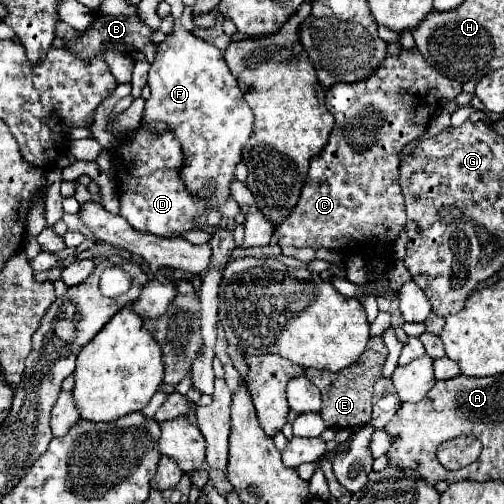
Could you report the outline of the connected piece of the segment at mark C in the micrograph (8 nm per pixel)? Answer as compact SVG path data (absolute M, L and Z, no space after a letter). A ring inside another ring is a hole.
M401 50L401 56L387 56L383 68L359 84L335 84L327 90L327 110L335 116L335 128L321 154L313 156L301 196L291 214L277 228L279 246L311 246L331 248L343 254L365 254L367 262L388 263L393 240L405 224L405 198L399 186L399 152L405 144L425 132L429 120L439 108L441 98L453 100L461 92L461 84L447 80L423 56Z

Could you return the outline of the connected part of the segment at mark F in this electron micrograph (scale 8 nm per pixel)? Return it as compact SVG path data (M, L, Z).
M177 20L173 32L167 34L167 38L159 44L159 52L157 52L155 60L151 62L147 84L151 88L151 98L145 104L145 114L143 114L145 128L153 136L173 132L175 140L181 144L183 168L179 170L179 178L191 196L205 202L205 212L195 218L197 228L207 226L207 218L213 210L217 210L223 220L235 220L241 214L241 208L239 208L237 200L231 196L231 182L235 180L237 164L243 160L241 152L243 152L243 146L247 144L247 138L253 128L253 112L247 106L247 102L243 100L239 82L227 68L227 62L225 62L221 50L215 48L213 44L193 36Z

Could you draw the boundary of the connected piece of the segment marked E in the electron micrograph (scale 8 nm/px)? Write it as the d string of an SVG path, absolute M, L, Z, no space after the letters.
M375 336L367 344L361 358L355 362L355 366L343 368L339 372L315 370L315 368L305 370L305 376L321 390L321 398L323 398L321 416L327 428L335 428L335 430L353 428L357 424L367 424L371 420L371 394L375 382L381 378L381 368L385 364L385 358L387 358L387 348L381 336Z

